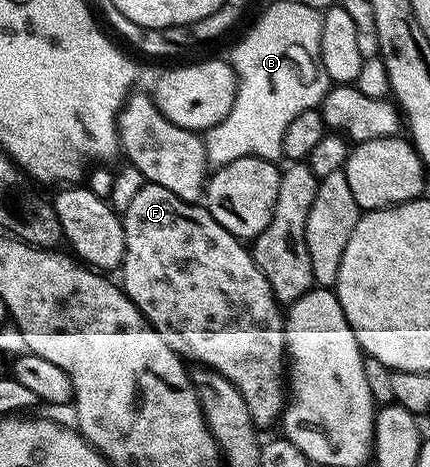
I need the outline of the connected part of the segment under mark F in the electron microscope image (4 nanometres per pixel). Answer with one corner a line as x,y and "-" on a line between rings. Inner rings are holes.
143,182
140,193
136,193
132,205
128,205
128,209
121,212
121,216
126,252
120,268
120,276
122,275
120,286
126,292
126,296
134,302
136,309
142,314
142,318
157,329
160,337
164,337
164,341
168,341
170,348
176,354
181,355
183,360
195,359
198,365
203,368
228,377
228,381
232,381
232,385
236,385
236,389
240,391
240,397
244,397
244,405
248,405
248,413
252,413
252,421
259,429
266,429
273,423
275,426
282,418
284,404
288,399
287,392
284,390
284,356
286,355
284,311
277,297
272,293
272,285
268,285
268,277
264,277
264,273
260,273
247,244
232,233
228,233
228,229
224,229
224,225
220,225
220,221
216,221
216,217
212,217
212,213
206,210
201,202
184,201
176,193
172,193
172,189
164,189
164,185

